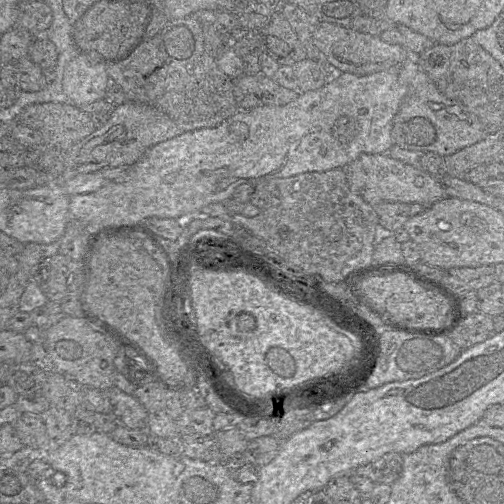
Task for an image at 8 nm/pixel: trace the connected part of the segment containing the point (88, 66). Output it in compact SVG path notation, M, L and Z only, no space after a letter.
M79 55L66 65L62 79L63 92L76 107L103 100L109 84L105 62L89 63Z

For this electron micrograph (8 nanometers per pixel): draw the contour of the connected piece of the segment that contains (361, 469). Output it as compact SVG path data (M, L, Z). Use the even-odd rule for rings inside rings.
M391 452L376 461L357 467L353 473L366 477L372 482L392 485L402 471L403 454Z

